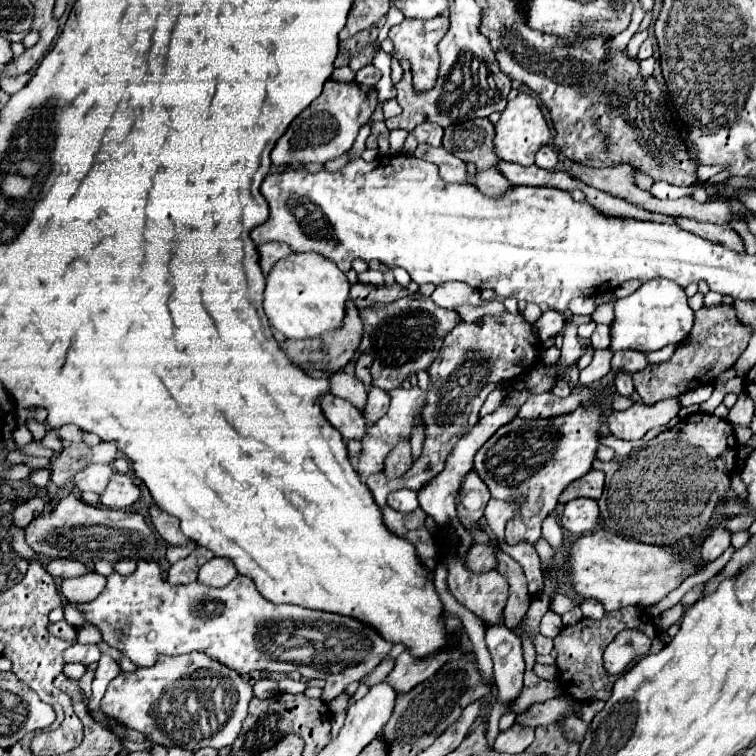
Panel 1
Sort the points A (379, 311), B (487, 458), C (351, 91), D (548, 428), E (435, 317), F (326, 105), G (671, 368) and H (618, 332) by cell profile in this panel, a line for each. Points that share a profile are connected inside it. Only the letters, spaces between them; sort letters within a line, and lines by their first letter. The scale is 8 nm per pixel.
A E
B D
C F
G
H

